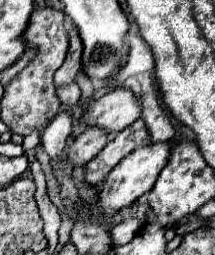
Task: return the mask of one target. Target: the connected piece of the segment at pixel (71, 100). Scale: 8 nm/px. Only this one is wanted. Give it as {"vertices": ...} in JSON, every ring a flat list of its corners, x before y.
{"vertices":[[72,82,70,86,64,86,62,90,56,90,56,92,58,92,62,106,66,106,66,108,74,108,80,100,80,86,76,82]]}

